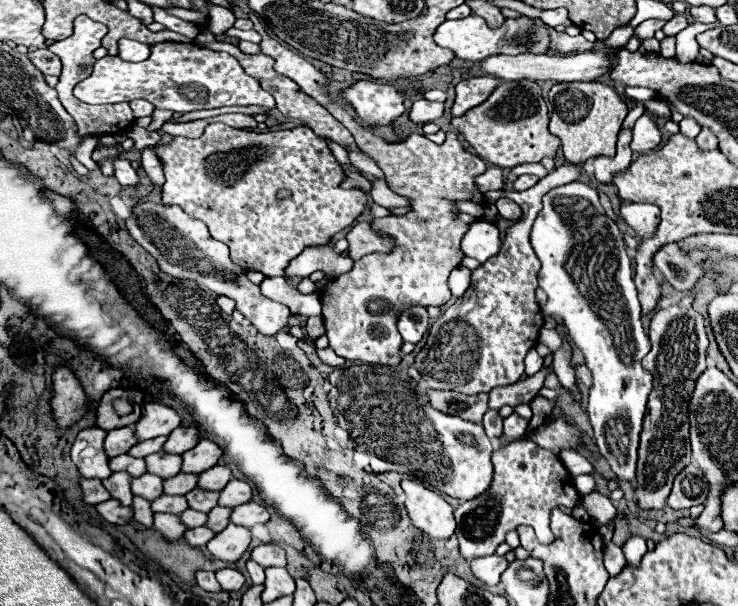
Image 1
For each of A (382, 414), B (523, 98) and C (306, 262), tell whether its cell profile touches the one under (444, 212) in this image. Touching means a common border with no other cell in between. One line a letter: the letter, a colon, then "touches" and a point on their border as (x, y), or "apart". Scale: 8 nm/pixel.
A: touches (375, 364)
B: touches (478, 156)
C: touches (345, 272)

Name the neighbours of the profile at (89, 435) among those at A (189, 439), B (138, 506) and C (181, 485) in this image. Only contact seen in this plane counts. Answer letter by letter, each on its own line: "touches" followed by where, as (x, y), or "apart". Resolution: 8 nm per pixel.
A: apart
B: apart
C: apart

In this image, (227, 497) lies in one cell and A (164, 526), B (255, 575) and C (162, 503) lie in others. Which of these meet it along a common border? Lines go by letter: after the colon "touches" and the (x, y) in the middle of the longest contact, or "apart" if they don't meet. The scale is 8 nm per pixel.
A: apart
B: apart
C: apart

